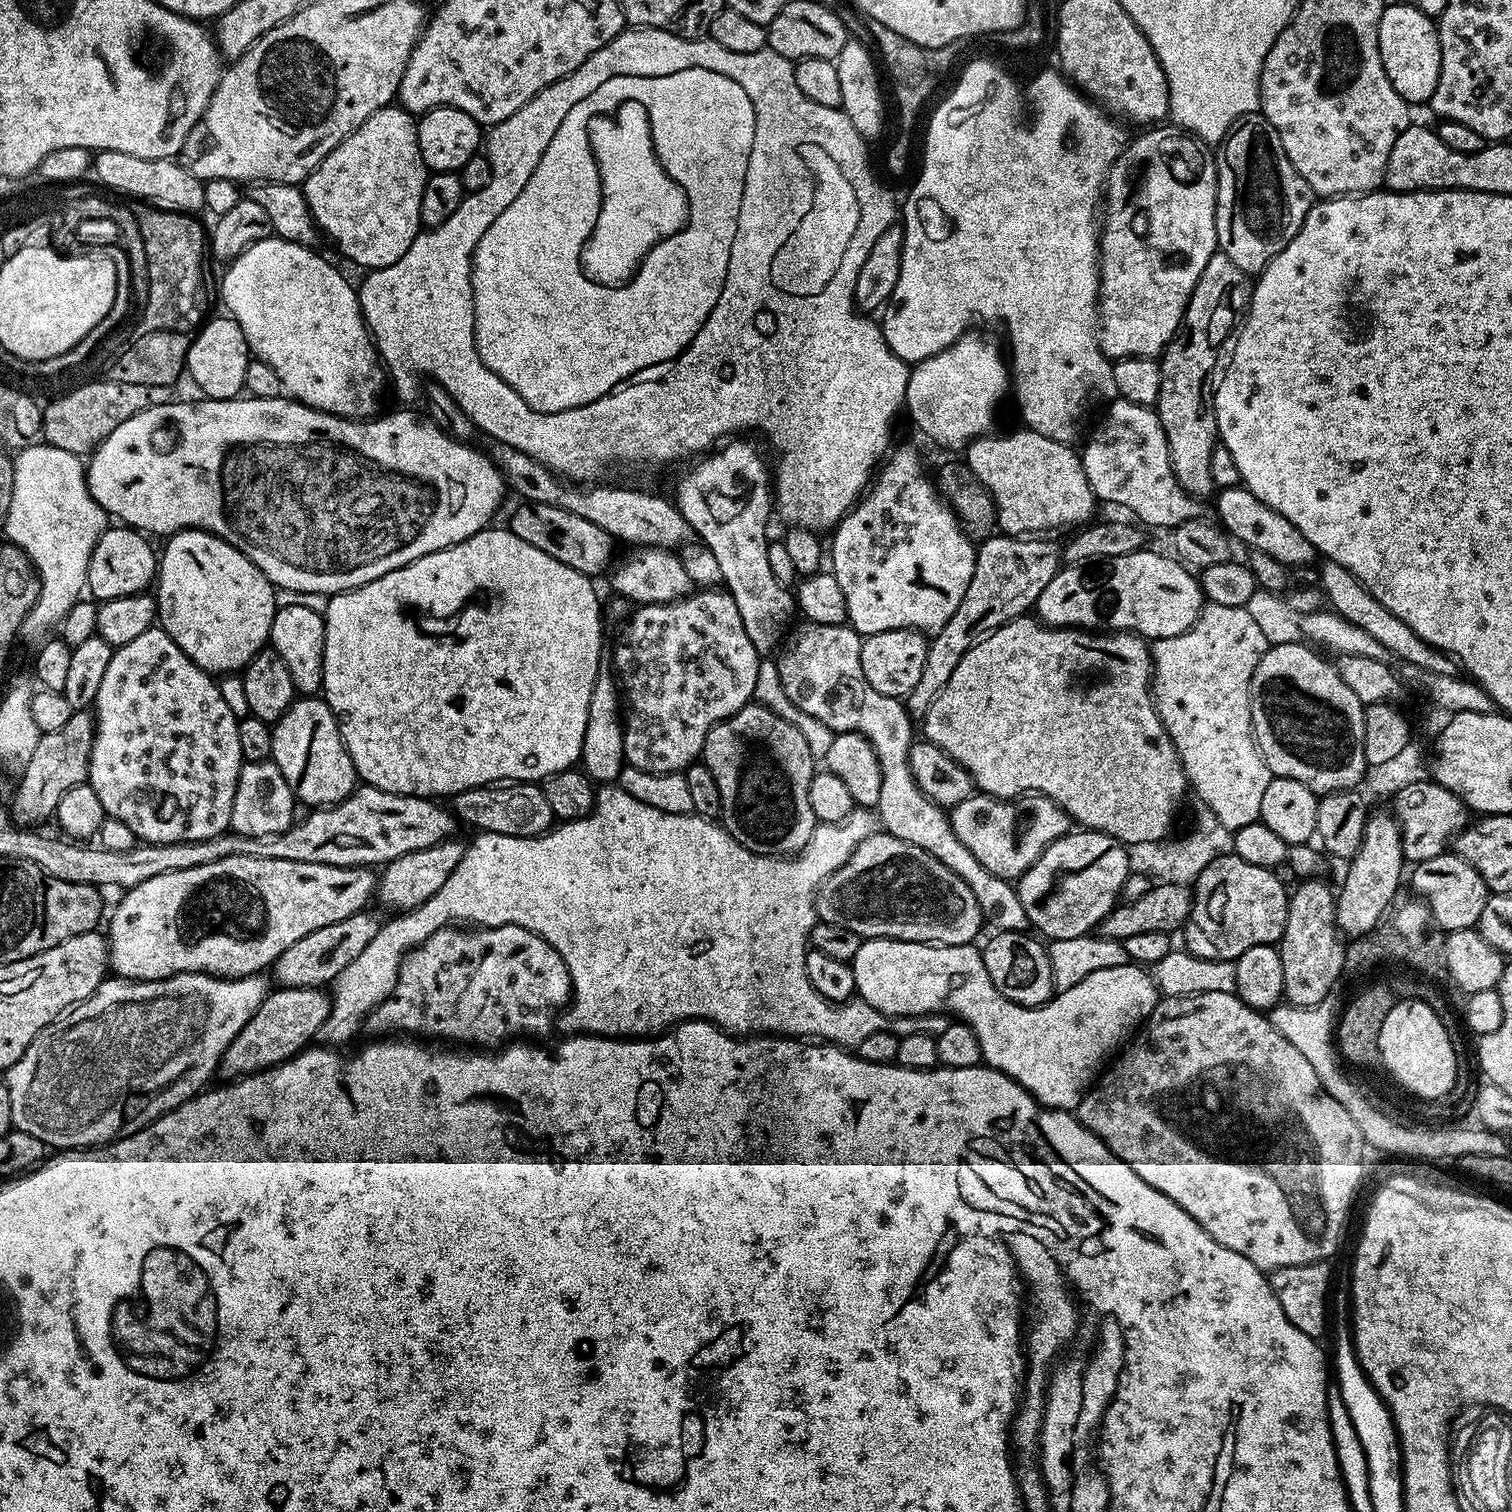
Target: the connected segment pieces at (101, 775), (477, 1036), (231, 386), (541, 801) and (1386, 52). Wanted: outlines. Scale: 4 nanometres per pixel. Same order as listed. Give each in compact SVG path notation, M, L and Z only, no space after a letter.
M153 626L146 634L138 634L126 646L115 649L110 658L110 667L102 678L102 686L98 686L96 703L94 705L94 735L90 762L88 763L87 784L98 794L98 802L102 802L105 817L126 822L130 830L134 830L137 841L145 844L174 844L214 838L218 834L229 831L234 810L234 794L240 777L240 766L245 763L242 746L238 746L238 719L226 706L226 701L219 692L219 683L209 673L201 670L194 661L186 658L186 654L166 634L163 628Z
M513 924L493 928L449 926L439 928L426 938L424 944L405 954L396 975L394 990L364 1017L362 1028L372 1038L392 1038L403 1034L408 1038L427 1038L432 1042L453 1040L456 1046L496 1050L505 1042L520 1037L540 1038L536 1036L546 1035L554 1028L558 1013L571 999L572 983L566 964L562 962L558 950L554 950L554 946L538 934Z
M224 314L217 320L210 320L195 333L188 351L186 372L189 377L192 375L193 382L204 391L201 393L207 399L235 400L244 392L246 366L250 359L248 343L236 320Z
M512 782L471 788L454 796L450 804L461 823L466 822L480 832L508 837L542 836L553 827L556 820L543 789L532 782Z
M1406 2L1389 3L1378 26L1378 50L1382 54L1382 66L1386 70L1386 78L1390 78L1390 86L1394 86L1409 105L1427 105L1438 86L1442 62L1437 21Z

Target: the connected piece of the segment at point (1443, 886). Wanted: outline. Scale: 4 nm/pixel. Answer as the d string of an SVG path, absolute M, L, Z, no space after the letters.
M1446 851L1438 858L1430 858L1415 865L1411 872L1411 891L1432 911L1432 919L1437 928L1449 934L1464 928L1475 929L1479 925L1482 906L1486 906L1490 893L1486 882L1482 882L1478 870L1474 870L1470 862L1451 851Z

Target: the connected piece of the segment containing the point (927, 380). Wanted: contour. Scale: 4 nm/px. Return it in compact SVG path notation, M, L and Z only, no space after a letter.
M969 330L946 350L921 360L909 371L906 416L944 448L960 448L993 431L996 407L1010 392L1010 364L1005 349L984 330Z

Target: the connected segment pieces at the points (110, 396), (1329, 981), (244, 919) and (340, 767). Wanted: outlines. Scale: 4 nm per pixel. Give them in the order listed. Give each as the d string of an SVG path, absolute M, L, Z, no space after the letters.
M107 378L84 384L43 405L44 443L81 458L87 457L107 436L114 434L114 429L122 426L126 418L134 418L134 414L159 404L173 403L172 394L173 389L166 386L137 386L134 382L114 382Z
M1313 878L1297 883L1288 902L1286 930L1279 942L1282 958L1284 1000L1294 1006L1317 1008L1328 996L1344 972L1345 941L1336 925L1337 893L1323 879Z
M257 856L218 858L218 862L206 862L206 866L190 866L190 870L170 870L166 874L158 874L158 878L146 878L146 882L136 884L121 895L124 897L113 910L112 921L108 924L108 932L106 931L106 939L110 945L110 968L117 977L126 980L161 980L183 972L208 972L212 976L225 978L254 976L275 964L286 946L294 946L294 942L298 942L298 938L306 938L310 930L342 922L342 918L350 918L350 914L365 911L369 907L368 899L373 899L377 883L378 876L372 868L339 868L318 862L286 862L282 858Z
M300 696L282 714L282 718L272 725L272 763L282 770L282 778L290 786L293 796L301 805L309 804L309 809L327 808L329 804L342 802L358 787L356 767L340 736L340 724L330 710L330 706L322 698L316 696Z

